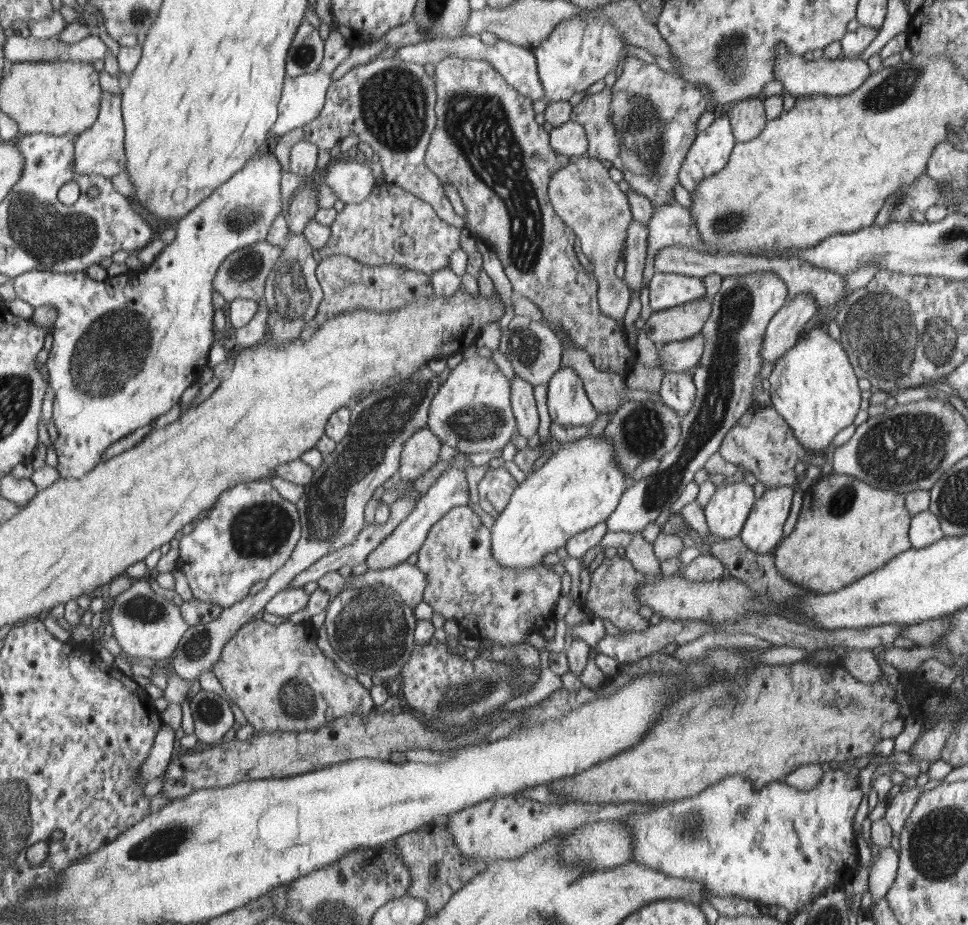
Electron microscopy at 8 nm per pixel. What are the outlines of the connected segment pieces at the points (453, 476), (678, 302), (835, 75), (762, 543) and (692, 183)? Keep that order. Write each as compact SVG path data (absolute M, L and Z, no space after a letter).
M458 452L453 458L453 465L440 475L437 482L430 486L426 494L421 496L409 516L368 555L365 560L366 567L368 566L370 570L384 570L384 568L390 568L394 564L408 560L409 556L420 550L428 531L444 517L446 512L455 506L468 504L470 490L465 467L472 466L469 455L470 453Z
M656 273L649 284L650 308L654 312L700 301L707 296L702 279L682 274Z
M780 44L776 48L776 59L774 62L774 80L780 80L784 87L784 94L790 93L796 98L812 95L822 96L846 96L854 92L858 86L862 86L872 72L867 61L860 58L838 58L805 60L804 56L798 56L790 52L788 48Z
M793 486L766 489L756 500L739 537L756 554L769 554L782 540L784 522L790 514Z
M717 118L696 135L684 164L680 167L680 184L688 191L695 191L702 179L722 171L731 158L734 148L731 122Z

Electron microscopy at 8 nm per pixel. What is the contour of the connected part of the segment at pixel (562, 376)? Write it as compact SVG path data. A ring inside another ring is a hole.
M560 368L548 384L547 407L552 421L565 427L590 428L596 410L584 390L583 382L571 368Z

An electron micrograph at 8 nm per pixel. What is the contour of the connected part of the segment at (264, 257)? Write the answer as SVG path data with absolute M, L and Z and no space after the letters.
M264 240L228 256L215 273L212 291L220 292L229 303L235 299L251 299L260 304L265 293L265 282L268 280L276 259L280 257L281 248L282 246L271 246Z

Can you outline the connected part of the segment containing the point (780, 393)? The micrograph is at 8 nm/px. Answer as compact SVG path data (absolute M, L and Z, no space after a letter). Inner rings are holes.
M821 325L804 331L796 344L775 360L766 387L771 394L772 407L784 417L798 442L808 450L830 451L834 436L854 422L858 409L863 404L858 380L841 342L832 339L827 326Z

